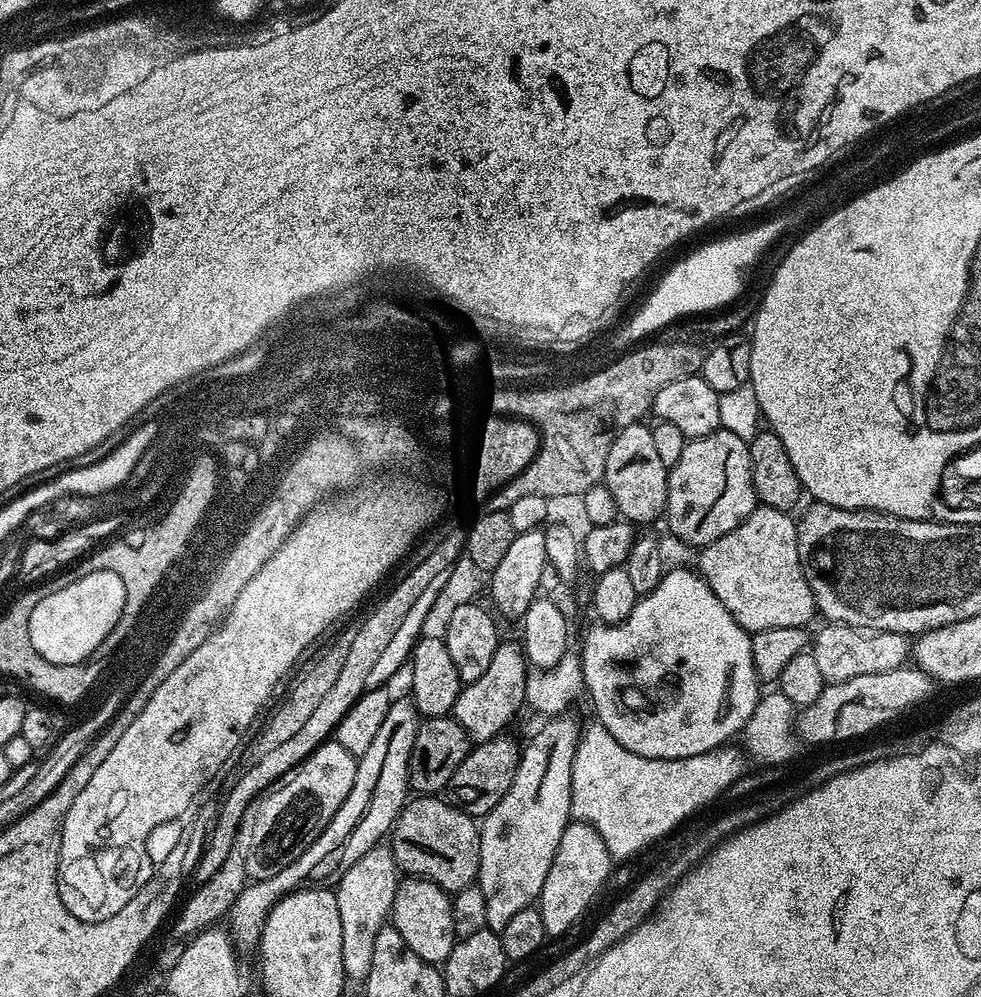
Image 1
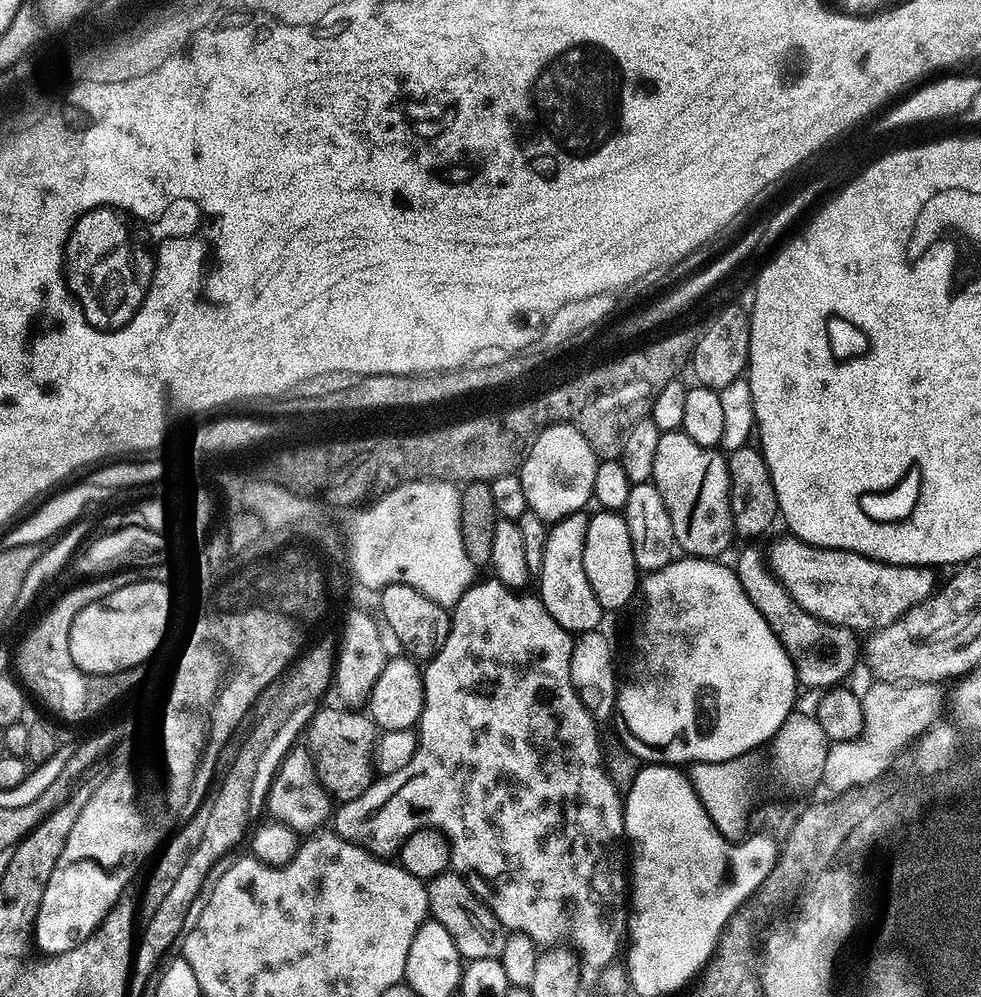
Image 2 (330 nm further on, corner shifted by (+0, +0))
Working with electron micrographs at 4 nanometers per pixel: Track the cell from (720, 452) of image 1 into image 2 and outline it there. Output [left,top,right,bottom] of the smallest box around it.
[651,430,734,558]

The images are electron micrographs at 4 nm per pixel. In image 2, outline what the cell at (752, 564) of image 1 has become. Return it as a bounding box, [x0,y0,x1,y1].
[770,535,938,634]

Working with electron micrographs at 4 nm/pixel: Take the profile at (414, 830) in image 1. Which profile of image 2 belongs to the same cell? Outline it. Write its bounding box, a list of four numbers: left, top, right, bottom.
[427,870,509,961]

